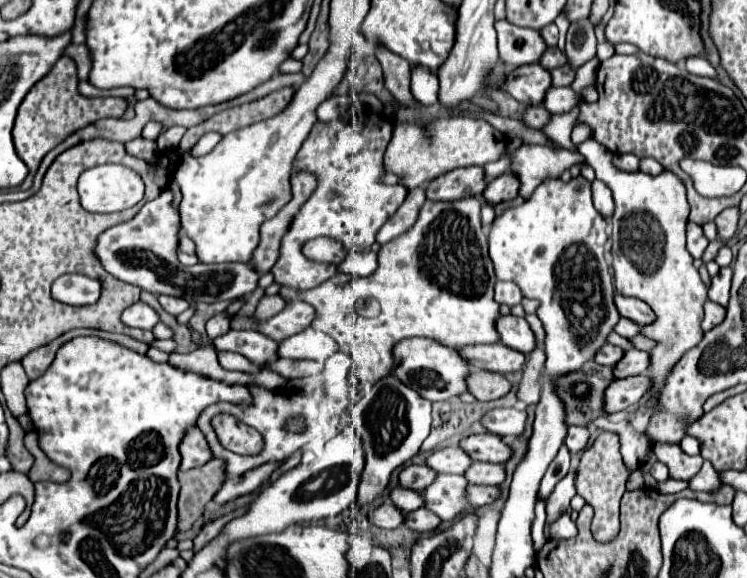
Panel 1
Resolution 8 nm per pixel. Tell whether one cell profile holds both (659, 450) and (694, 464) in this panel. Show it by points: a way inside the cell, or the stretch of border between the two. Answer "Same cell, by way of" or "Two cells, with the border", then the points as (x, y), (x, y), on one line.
Same cell, by way of (688, 472)

